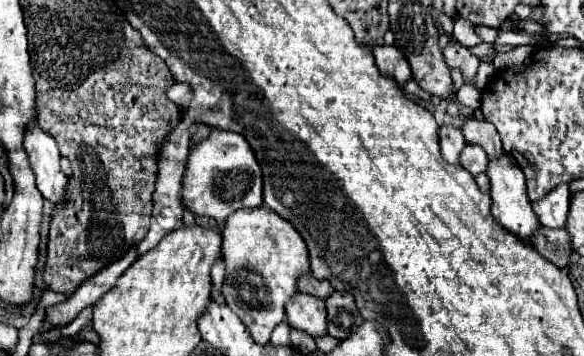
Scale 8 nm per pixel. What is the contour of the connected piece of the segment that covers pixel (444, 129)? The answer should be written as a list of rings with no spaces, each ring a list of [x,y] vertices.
[[[441,125],[439,127],[439,147],[441,147],[441,155],[447,163],[459,165],[459,153],[465,147],[463,133],[453,125]]]

